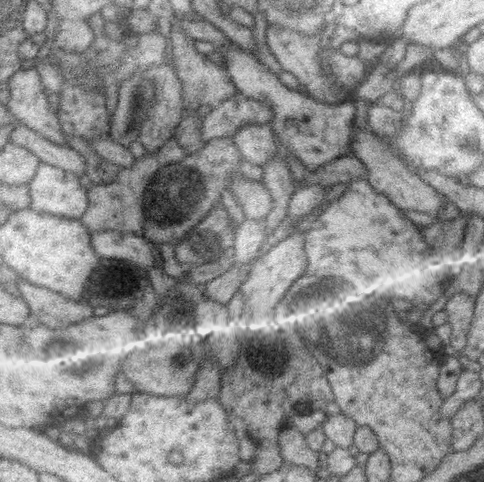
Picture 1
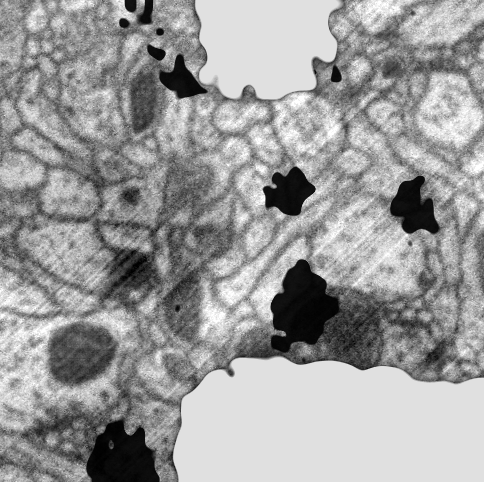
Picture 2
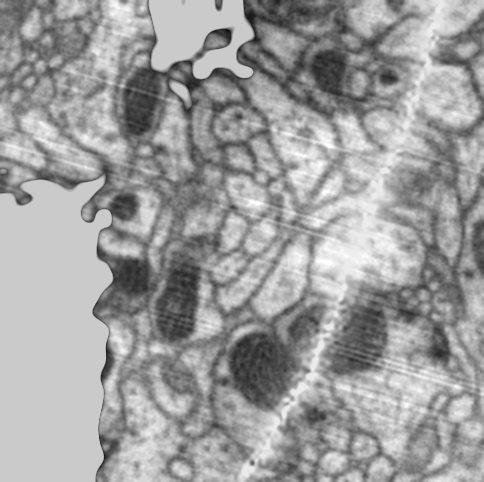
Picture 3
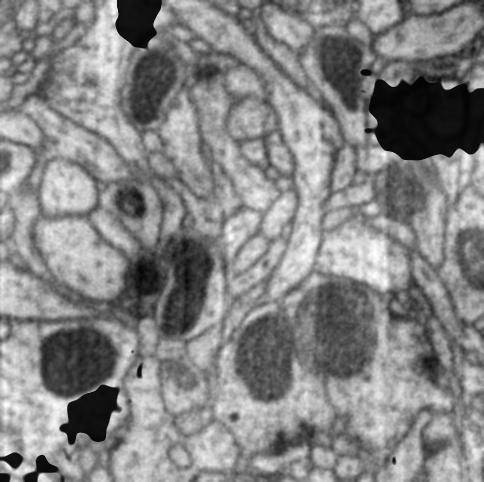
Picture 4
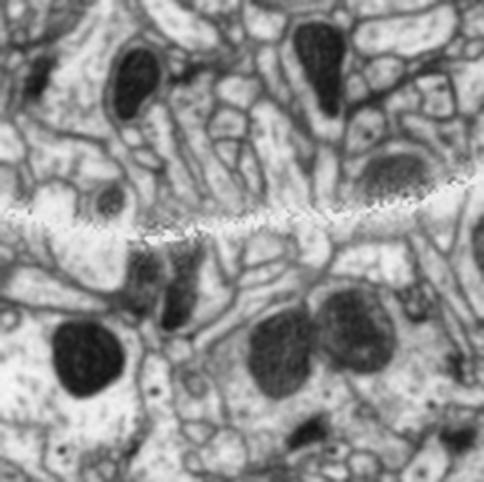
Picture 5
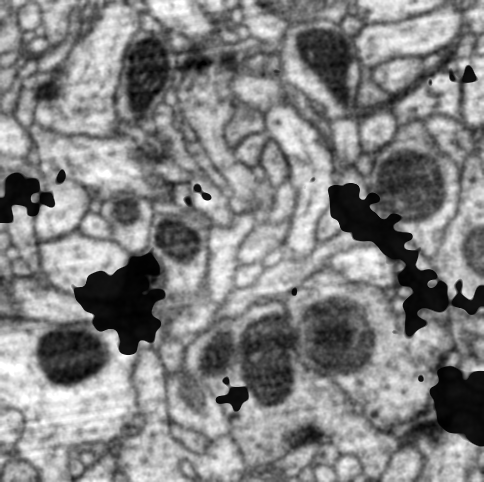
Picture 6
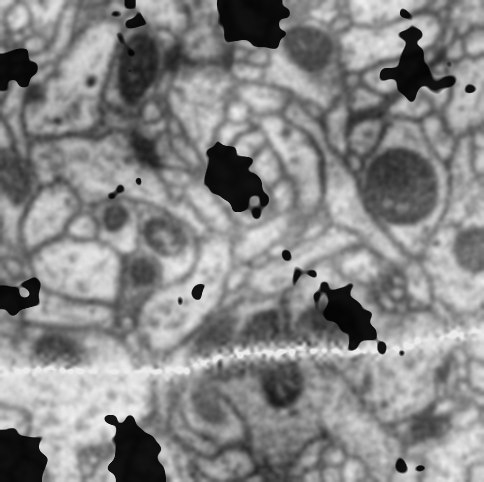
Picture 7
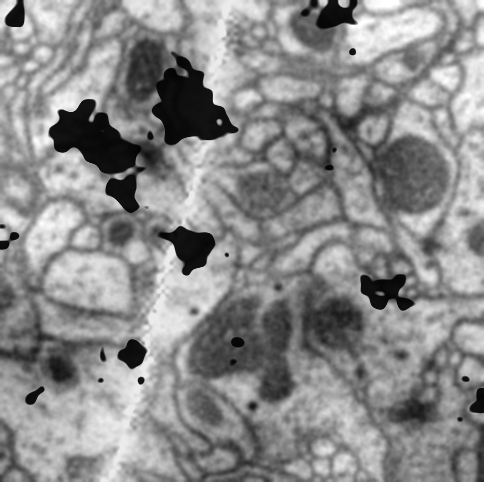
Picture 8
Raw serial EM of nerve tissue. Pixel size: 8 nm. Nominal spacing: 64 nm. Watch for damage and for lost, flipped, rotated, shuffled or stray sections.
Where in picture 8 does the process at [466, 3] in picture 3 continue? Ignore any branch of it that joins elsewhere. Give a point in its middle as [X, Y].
[367, 38]

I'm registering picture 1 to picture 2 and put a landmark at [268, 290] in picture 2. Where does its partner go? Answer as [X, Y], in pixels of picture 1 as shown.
[263, 278]

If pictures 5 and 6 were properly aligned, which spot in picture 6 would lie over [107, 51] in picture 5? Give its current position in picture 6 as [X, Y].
[118, 51]

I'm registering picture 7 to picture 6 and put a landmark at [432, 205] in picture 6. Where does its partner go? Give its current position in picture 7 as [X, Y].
[423, 206]

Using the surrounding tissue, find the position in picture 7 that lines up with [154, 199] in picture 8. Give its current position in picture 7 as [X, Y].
[145, 189]

